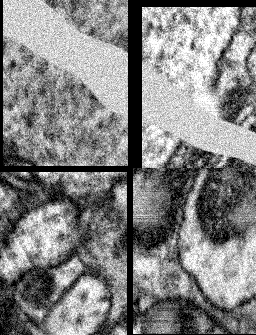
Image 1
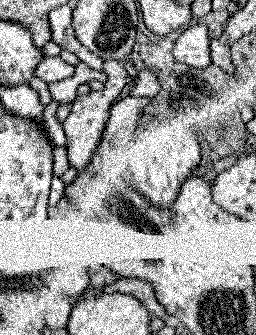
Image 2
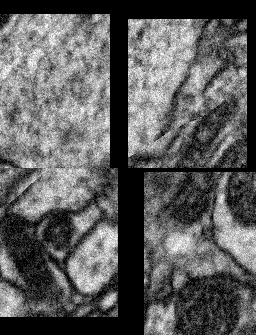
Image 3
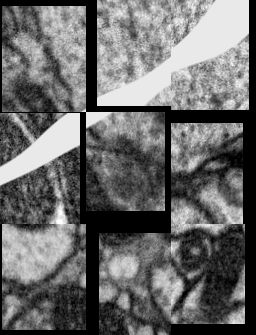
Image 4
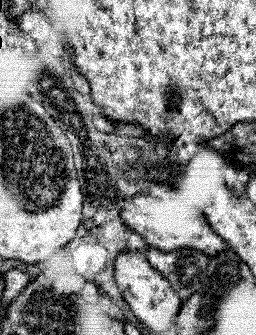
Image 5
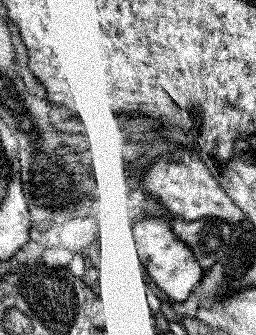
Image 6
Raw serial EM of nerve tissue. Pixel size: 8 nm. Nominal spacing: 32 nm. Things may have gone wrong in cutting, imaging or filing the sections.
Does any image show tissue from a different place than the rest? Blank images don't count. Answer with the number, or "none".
2

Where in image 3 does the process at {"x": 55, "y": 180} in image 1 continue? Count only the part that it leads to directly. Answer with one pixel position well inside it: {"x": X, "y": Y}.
{"x": 63, "y": 94}

